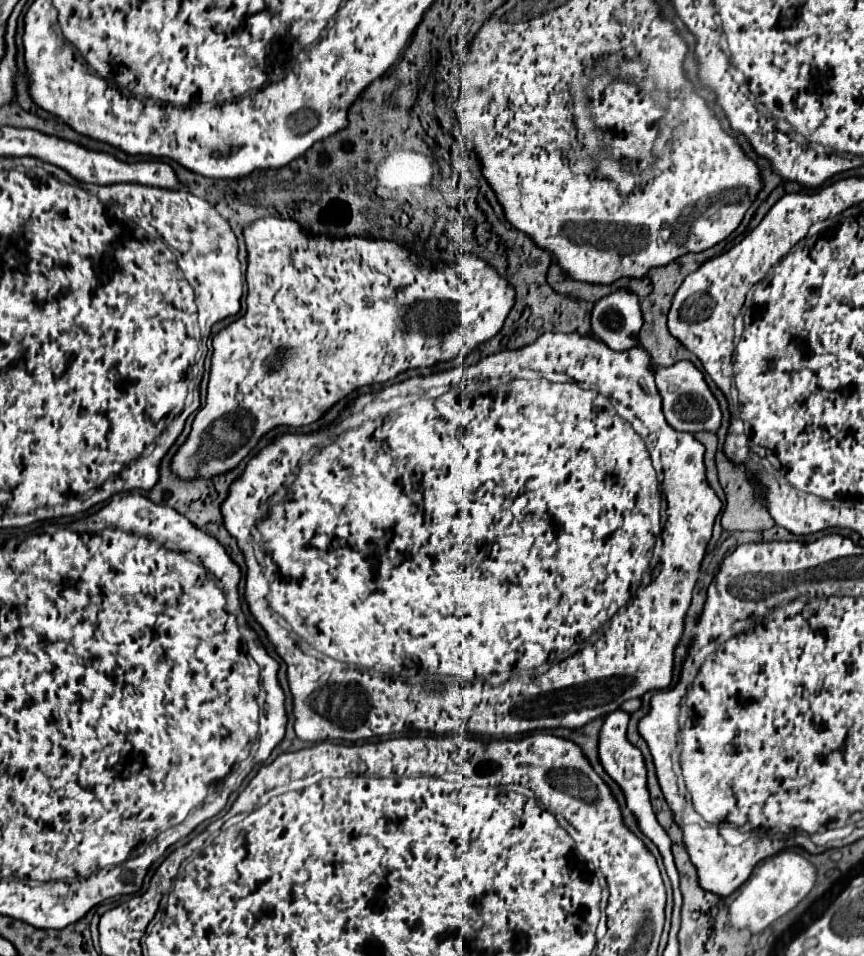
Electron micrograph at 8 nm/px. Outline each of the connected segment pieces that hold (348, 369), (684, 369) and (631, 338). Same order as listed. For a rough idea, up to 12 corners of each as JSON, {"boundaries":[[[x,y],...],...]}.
{"boundaries":[[[244,229],[248,309],[212,339],[172,459],[236,467],[276,425],[494,337],[472,254]],[[690,361],[656,369],[666,421],[712,431],[722,411]],[[624,287],[594,303],[592,335],[614,351],[638,345],[644,317]]]}

